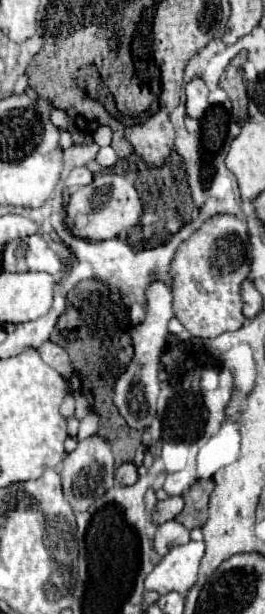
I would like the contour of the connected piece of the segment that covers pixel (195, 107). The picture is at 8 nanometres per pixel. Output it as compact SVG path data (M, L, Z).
M195 76L187 86L185 86L185 96L187 96L187 114L191 118L201 118L203 112L207 110L207 86L201 76Z

